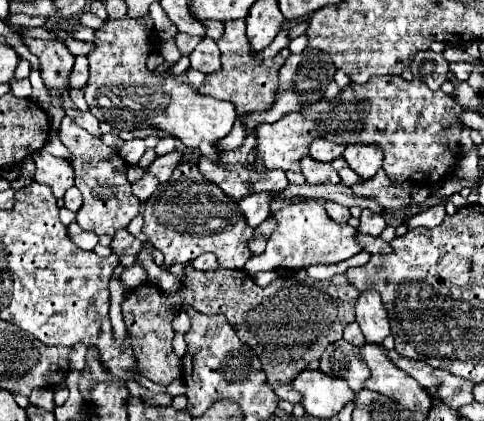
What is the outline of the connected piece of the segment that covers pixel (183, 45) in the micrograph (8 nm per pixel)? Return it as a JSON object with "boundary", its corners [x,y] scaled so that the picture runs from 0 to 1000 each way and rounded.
{"boundary":[[[366,76],[366,86],[362,86],[362,105],[378,133],[390,133],[411,95],[415,95],[415,86],[395,86],[395,81],[378,81],[378,76]]]}

